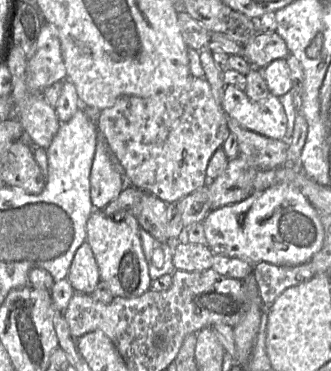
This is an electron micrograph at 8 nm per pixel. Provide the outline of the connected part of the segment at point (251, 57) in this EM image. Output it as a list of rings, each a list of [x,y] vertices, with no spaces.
[[[257,32],[243,49],[244,57],[257,69],[263,69],[275,59],[286,59],[290,54],[286,42],[277,32]]]

